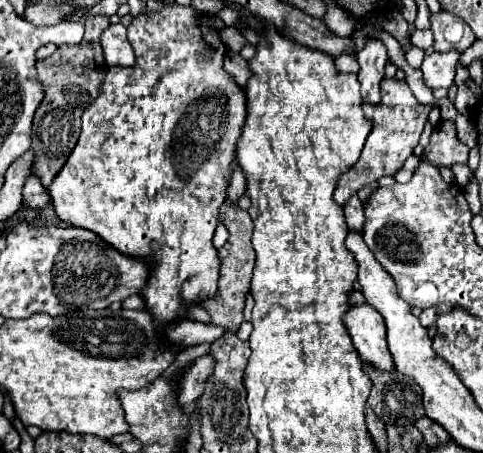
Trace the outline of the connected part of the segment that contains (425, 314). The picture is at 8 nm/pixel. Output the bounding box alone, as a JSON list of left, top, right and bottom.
[420,304,450,326]

